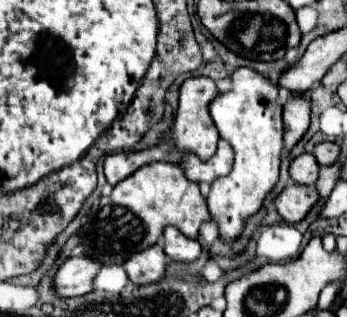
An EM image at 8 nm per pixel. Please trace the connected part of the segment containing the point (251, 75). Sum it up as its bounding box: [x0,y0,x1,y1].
[207,67,283,241]

